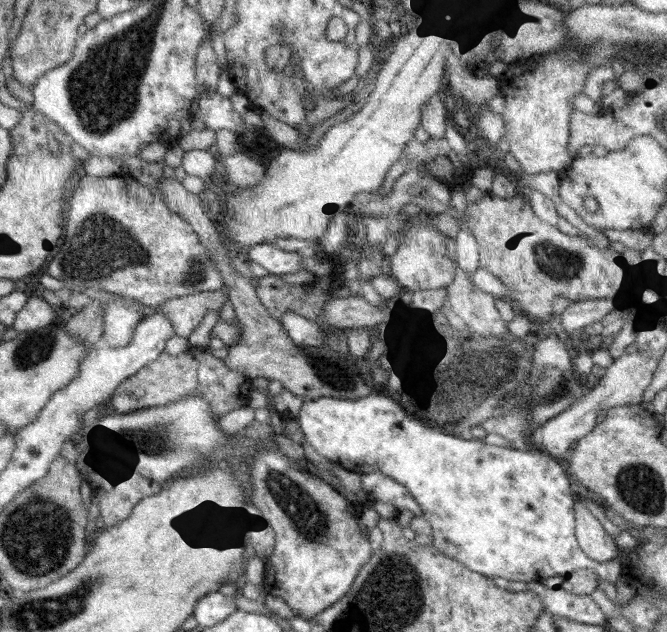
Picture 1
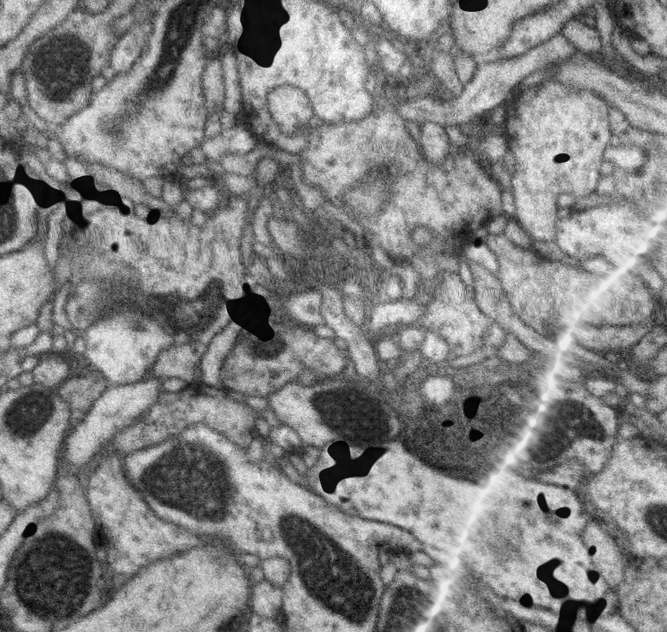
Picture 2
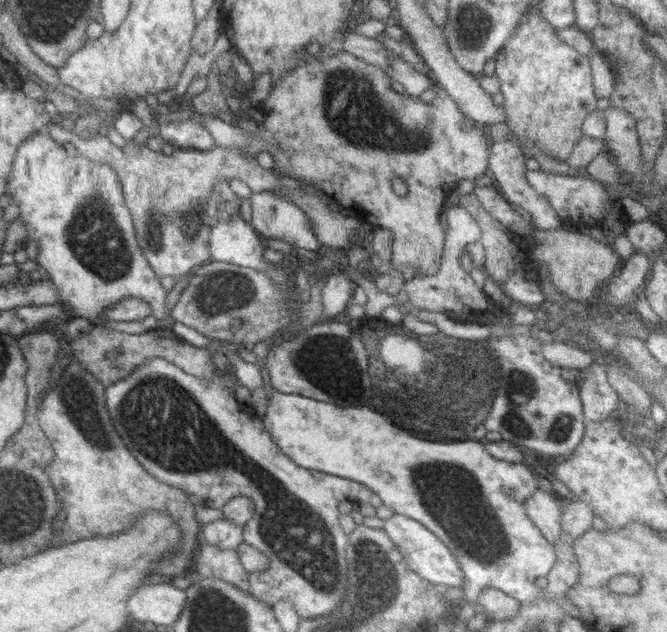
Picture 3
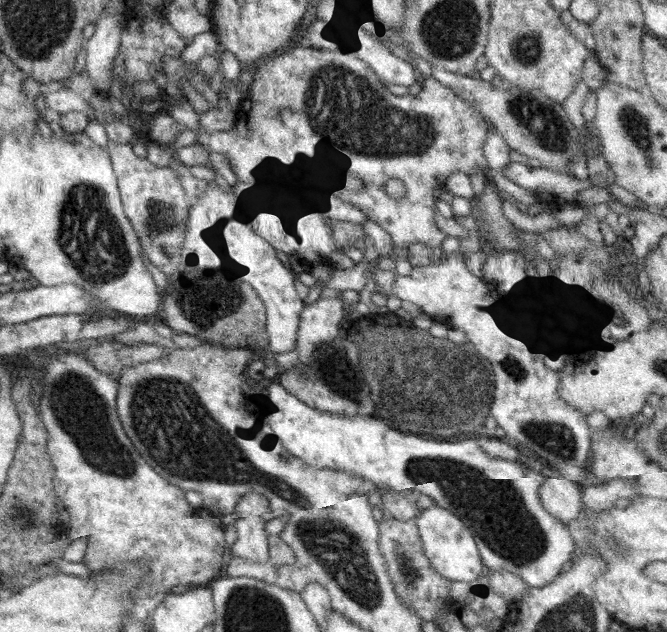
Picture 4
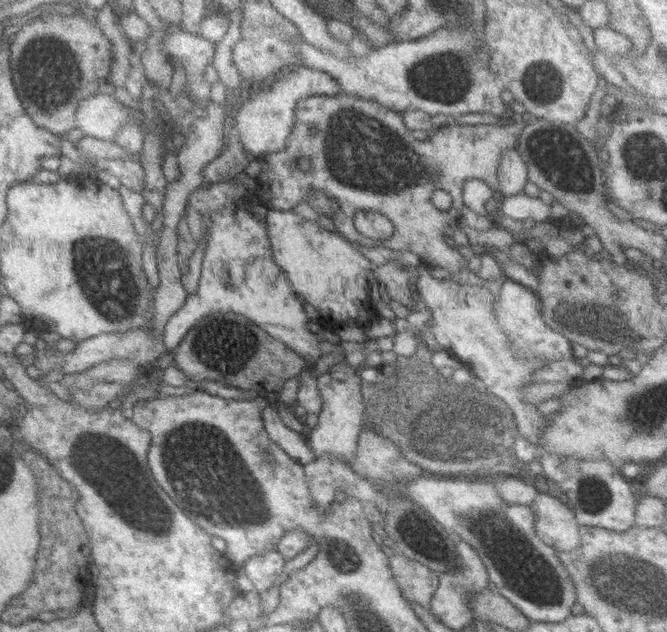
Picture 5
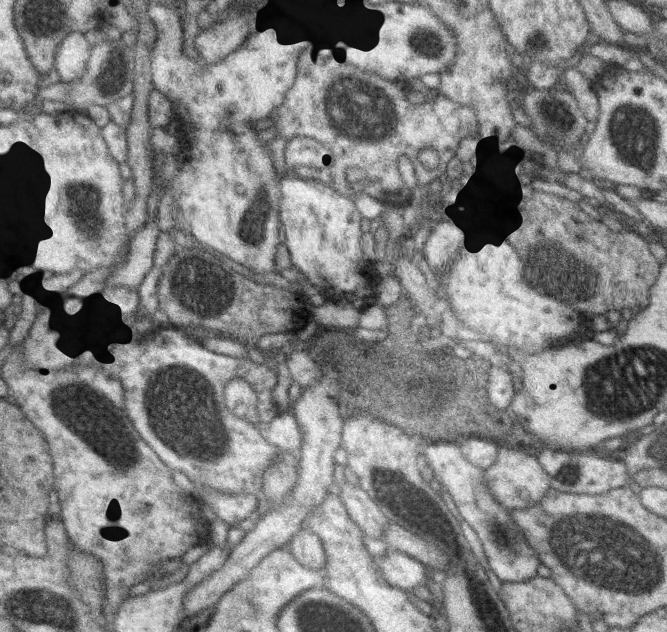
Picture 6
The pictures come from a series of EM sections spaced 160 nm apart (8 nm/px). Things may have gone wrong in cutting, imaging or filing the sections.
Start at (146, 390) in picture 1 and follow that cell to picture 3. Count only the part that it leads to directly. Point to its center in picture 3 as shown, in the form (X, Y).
(112, 356)

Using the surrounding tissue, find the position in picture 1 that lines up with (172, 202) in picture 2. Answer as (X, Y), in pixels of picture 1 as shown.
(160, 155)

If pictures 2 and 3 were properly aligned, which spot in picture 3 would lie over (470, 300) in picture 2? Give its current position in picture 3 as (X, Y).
(448, 260)

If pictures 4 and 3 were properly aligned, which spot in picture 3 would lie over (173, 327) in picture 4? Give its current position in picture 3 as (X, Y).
(171, 317)

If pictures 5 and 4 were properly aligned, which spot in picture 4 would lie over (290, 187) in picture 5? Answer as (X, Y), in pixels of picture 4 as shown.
(271, 139)

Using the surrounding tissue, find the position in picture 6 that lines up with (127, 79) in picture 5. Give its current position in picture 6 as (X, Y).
(123, 23)

